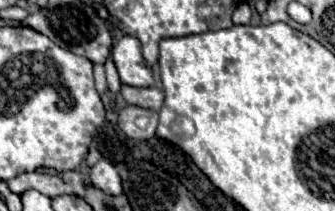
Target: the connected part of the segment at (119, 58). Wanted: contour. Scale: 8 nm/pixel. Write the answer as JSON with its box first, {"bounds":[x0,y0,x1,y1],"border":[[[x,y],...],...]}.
{"bounds":[113,36,155,86],"border":[[[123,36],[113,46],[113,60],[121,82],[127,86],[153,86],[155,74],[141,54],[141,42],[135,36]]]}

